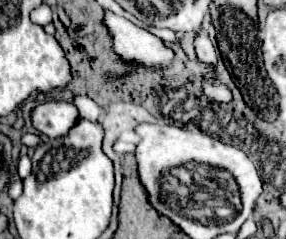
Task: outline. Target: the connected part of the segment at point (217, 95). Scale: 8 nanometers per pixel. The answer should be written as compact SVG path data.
M209 84L209 86L205 86L205 96L207 96L211 102L229 102L229 100L231 100L231 92L229 92L225 86L219 86L219 84Z

